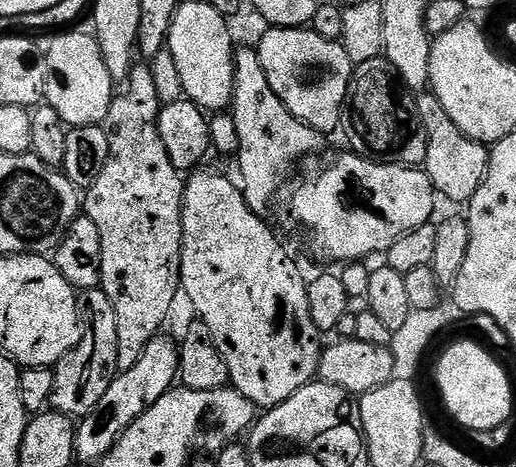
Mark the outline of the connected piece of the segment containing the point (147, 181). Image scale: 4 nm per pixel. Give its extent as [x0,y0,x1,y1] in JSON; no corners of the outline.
[83,65,185,371]

